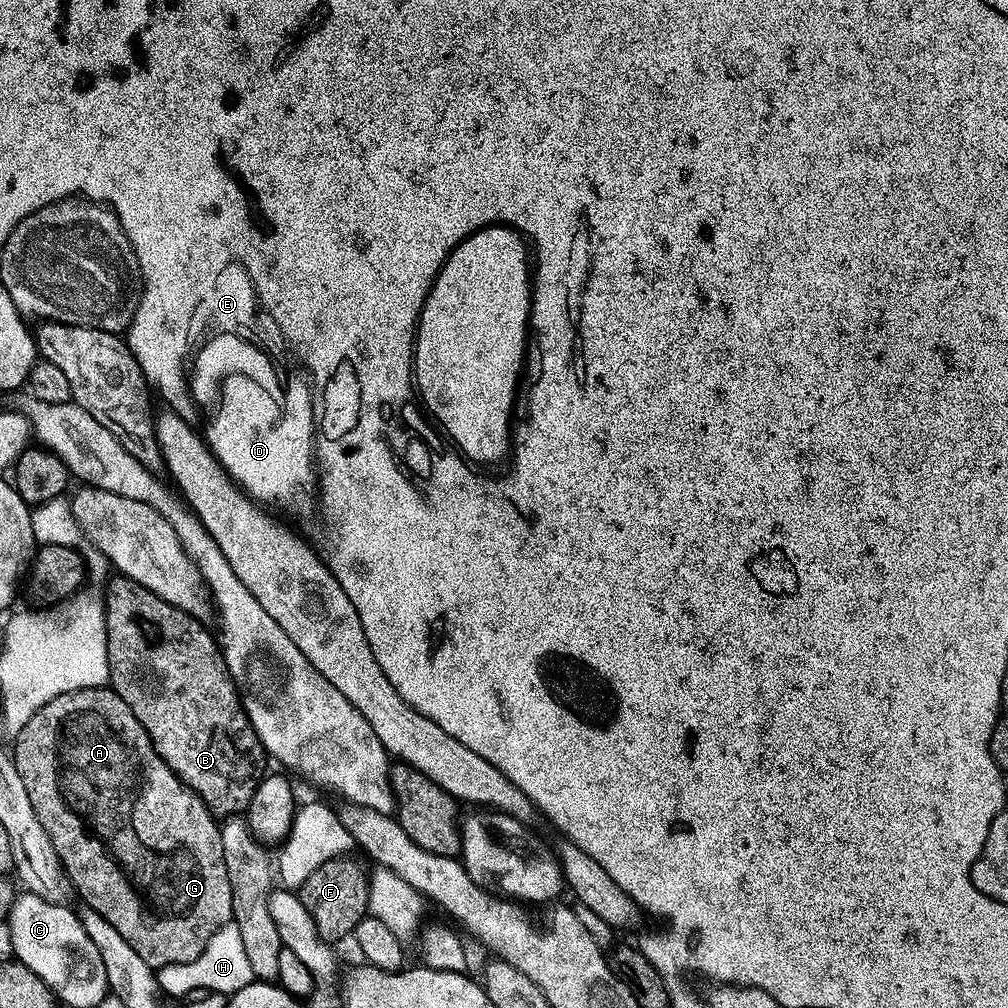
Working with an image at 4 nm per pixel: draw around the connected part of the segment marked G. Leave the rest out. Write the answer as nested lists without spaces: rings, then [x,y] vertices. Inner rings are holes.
[[[108,686],[74,690],[46,702],[15,737],[14,761],[34,813],[54,844],[63,875],[69,885],[76,887],[84,904],[106,918],[151,968],[190,963],[202,954],[210,936],[232,920],[232,890],[223,857],[220,824],[157,752],[128,752],[128,776],[120,776],[120,780],[104,776],[104,800],[108,800],[104,808],[80,812],[72,804],[72,796],[64,788],[64,780],[68,780],[64,776],[64,756],[56,752],[56,740],[52,742],[52,736],[48,736],[48,730],[52,730],[48,722],[64,722],[64,718],[78,716],[84,706],[108,706],[110,702],[114,700]]]

